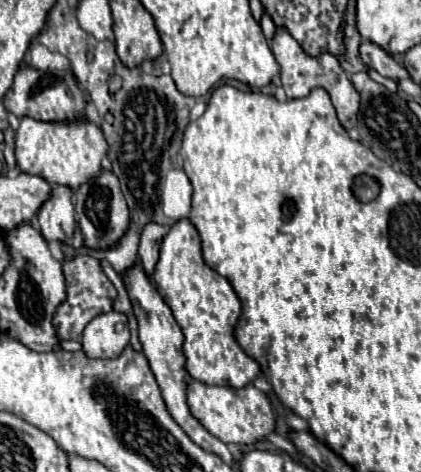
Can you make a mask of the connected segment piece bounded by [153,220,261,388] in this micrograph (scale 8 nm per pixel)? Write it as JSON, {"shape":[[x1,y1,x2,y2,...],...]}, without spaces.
{"shape":[[189,220,173,224,169,234,163,238,153,282,183,330,183,352,187,356,185,368,193,380,227,388,243,388,261,376,259,362,251,358,235,340,241,300,229,280,203,262,199,234]]}

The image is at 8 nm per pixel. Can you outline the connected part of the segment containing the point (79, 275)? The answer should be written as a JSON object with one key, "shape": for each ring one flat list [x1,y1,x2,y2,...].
{"shape":[[75,256,73,260,63,264,65,280,67,280,67,300,55,312,55,326,59,330,59,338,63,340,81,340,83,328,99,314,111,310,111,302,117,291,111,280,105,276,101,264,91,256]]}

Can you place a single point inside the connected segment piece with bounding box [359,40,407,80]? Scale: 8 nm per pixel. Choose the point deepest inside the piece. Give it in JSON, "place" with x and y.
{"place":[373,55]}

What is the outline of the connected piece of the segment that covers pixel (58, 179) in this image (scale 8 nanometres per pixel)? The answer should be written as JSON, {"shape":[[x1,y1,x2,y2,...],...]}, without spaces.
{"shape":[[21,118,15,138,15,158,21,172,41,176,51,186,67,186,69,190,97,178,103,170,101,160,105,154,107,142,103,132,91,122,37,122,33,118]]}

